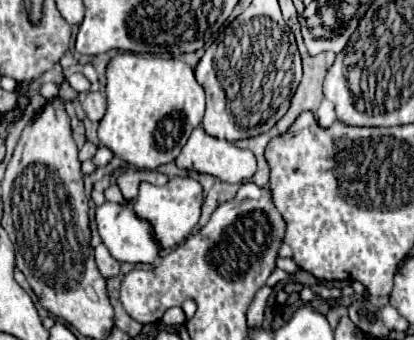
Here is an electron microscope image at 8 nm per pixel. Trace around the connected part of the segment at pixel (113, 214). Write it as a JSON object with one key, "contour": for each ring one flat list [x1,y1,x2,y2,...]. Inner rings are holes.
{"contour":[[104,202,96,208,96,226,98,234,104,242,104,246,110,250,110,254,118,262,130,262,130,264,152,264,158,258,158,244,152,236,152,228,146,220,140,220,128,202,116,204,116,202]]}

